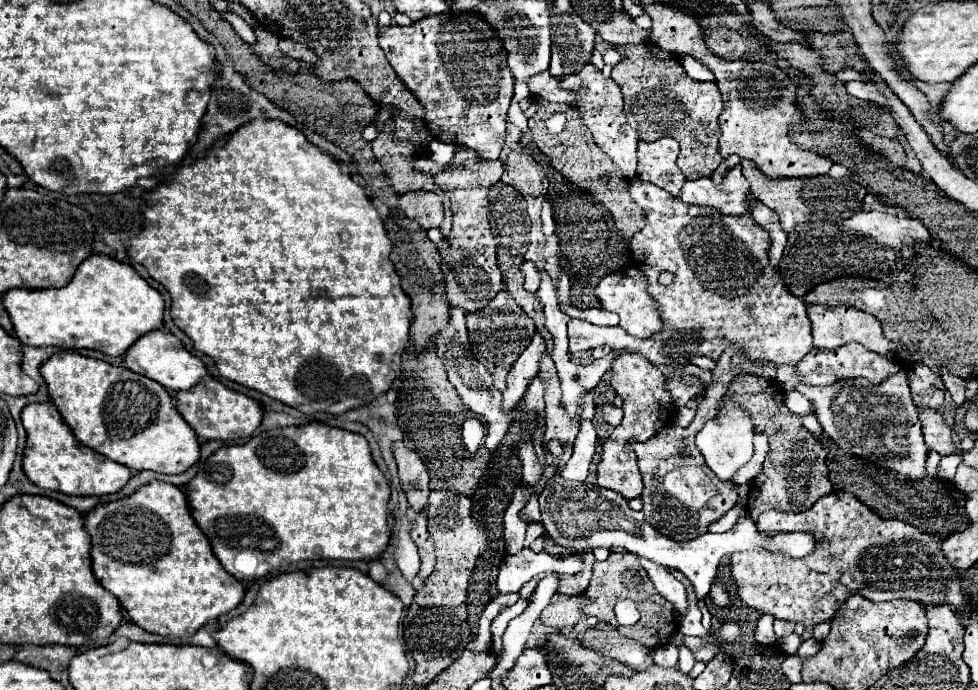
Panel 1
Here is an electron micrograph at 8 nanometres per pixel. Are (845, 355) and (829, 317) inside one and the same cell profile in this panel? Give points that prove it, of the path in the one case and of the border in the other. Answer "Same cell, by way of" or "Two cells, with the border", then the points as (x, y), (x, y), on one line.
Two cells, with the border (814, 348), (821, 351), (832, 351), (848, 342), (854, 341), (863, 344), (872, 352), (894, 358)

